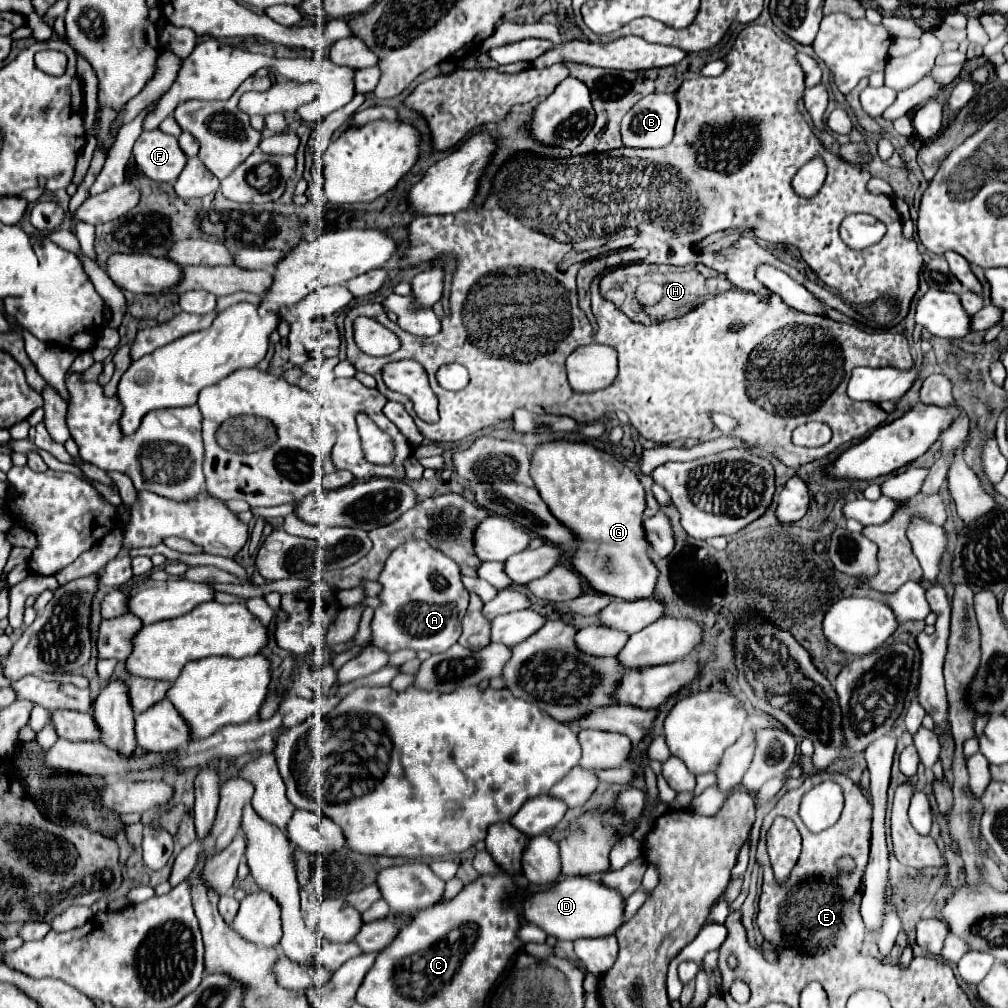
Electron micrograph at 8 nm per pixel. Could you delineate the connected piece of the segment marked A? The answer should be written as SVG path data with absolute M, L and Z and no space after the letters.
M408 540L400 544L386 560L378 582L382 586L382 592L378 594L380 606L374 608L374 618L372 618L372 644L384 652L394 652L400 648L420 648L428 650L432 654L448 650L452 644L458 642L460 638L460 620L468 608L470 594L462 584L462 574L456 562L448 560L444 552L438 548L430 546L426 540Z

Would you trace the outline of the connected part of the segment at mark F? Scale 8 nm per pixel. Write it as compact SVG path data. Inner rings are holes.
M160 130L142 132L134 144L136 168L154 182L174 182L186 164L178 140Z

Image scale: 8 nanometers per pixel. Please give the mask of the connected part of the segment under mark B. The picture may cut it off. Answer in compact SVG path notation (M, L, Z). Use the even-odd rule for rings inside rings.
M648 94L640 102L634 104L634 108L622 118L622 142L624 146L632 148L664 148L672 142L674 136L674 124L678 118L678 102L676 94Z

